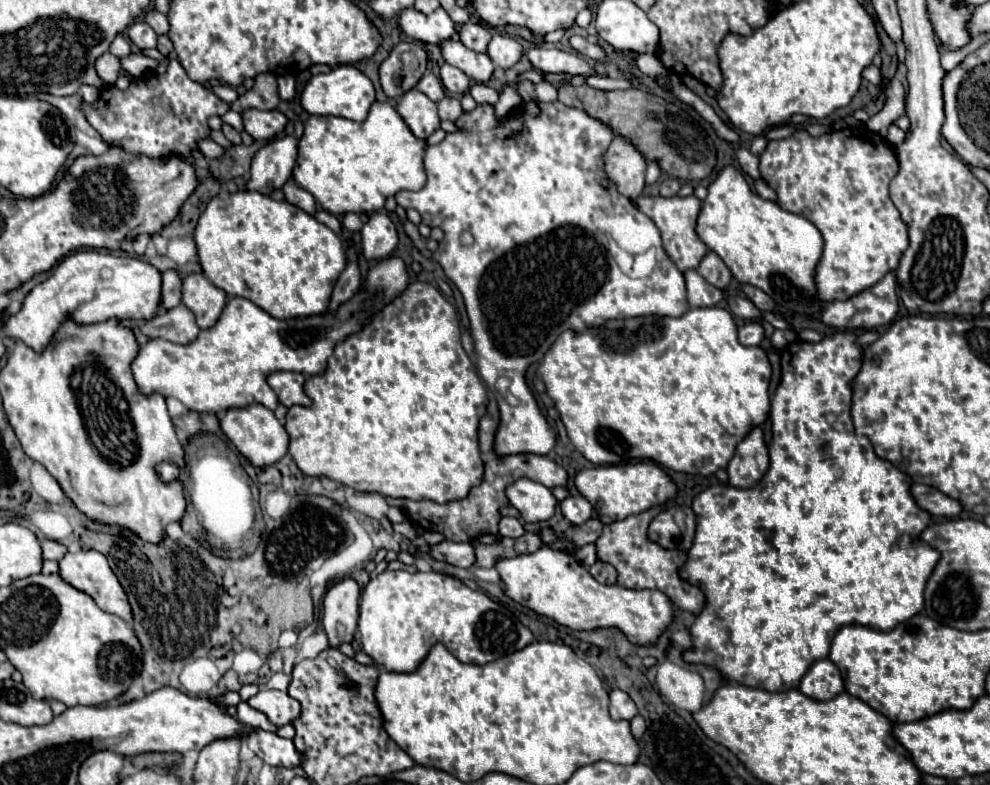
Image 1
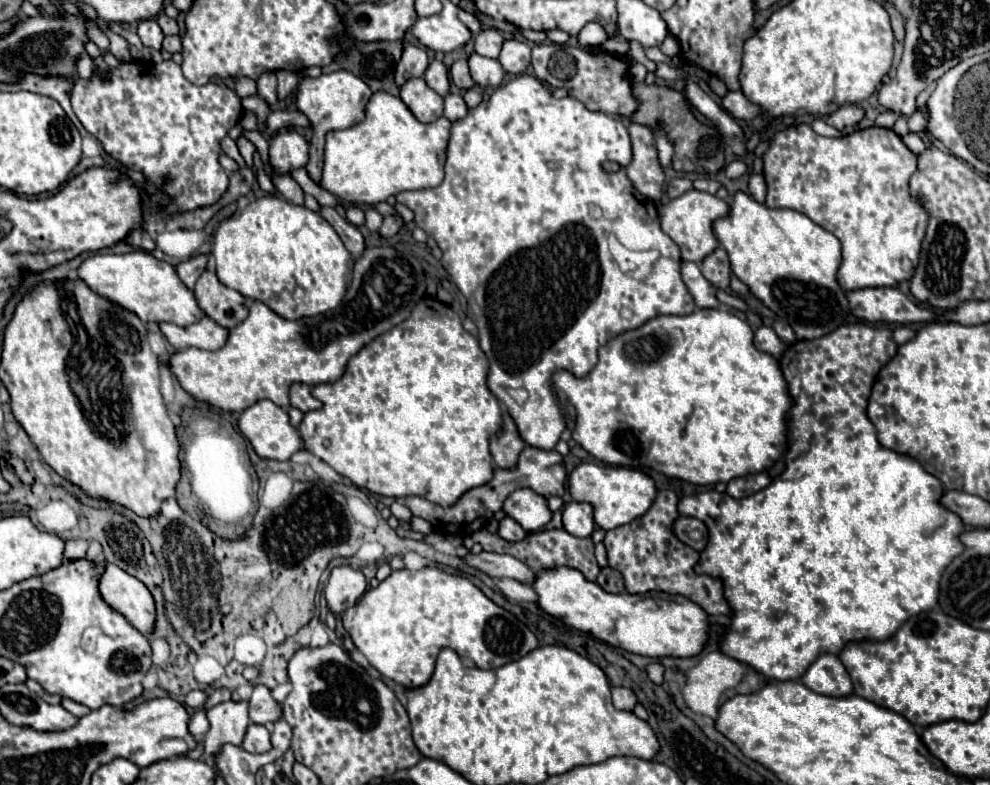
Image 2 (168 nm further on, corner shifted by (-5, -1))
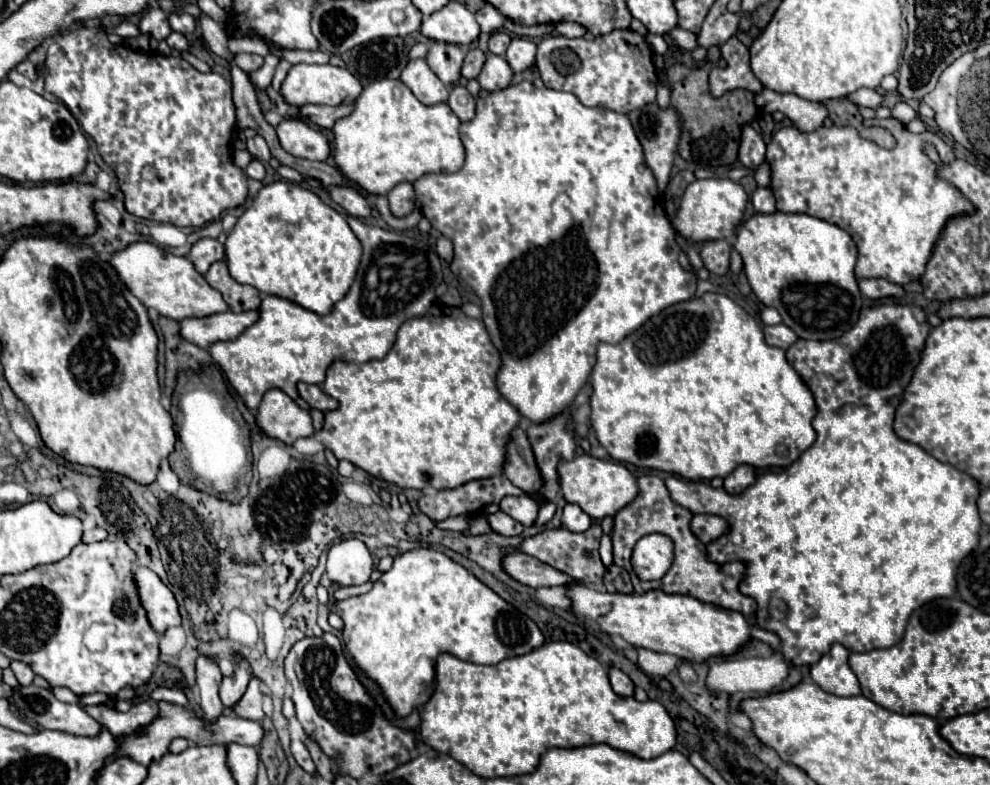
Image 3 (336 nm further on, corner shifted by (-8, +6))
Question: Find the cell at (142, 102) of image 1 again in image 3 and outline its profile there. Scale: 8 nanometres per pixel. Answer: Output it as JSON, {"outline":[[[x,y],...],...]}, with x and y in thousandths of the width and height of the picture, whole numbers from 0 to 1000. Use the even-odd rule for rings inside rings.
{"outline":[[[78,34],[72,37],[68,45],[62,45],[58,50],[58,55],[52,55],[47,62],[47,75],[45,80],[39,85],[39,93],[45,101],[45,113],[52,116],[60,129],[64,129],[68,134],[68,139],[80,149],[82,162],[94,175],[94,180],[98,182],[98,190],[102,195],[102,200],[106,203],[106,208],[118,220],[120,225],[120,238],[126,246],[126,264],[132,274],[144,276],[144,279],[155,279],[155,282],[163,282],[163,284],[175,284],[179,289],[201,289],[207,287],[211,282],[215,282],[217,276],[221,276],[225,269],[235,266],[243,259],[247,259],[249,251],[249,228],[245,223],[245,218],[233,208],[233,172],[237,164],[237,131],[233,124],[233,106],[221,96],[221,93],[203,93],[199,90],[195,83],[191,88],[191,80],[183,73],[175,73],[175,70],[163,70],[163,68],[146,68],[146,65],[136,65],[128,57],[114,57],[108,50],[106,37],[102,34]],[[146,210],[155,210],[159,223],[155,231],[146,231],[142,225],[142,218]]]}

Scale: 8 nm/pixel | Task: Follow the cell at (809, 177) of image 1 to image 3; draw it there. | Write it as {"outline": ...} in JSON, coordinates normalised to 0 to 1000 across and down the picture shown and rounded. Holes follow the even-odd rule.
{"outline":[[[902,149],[898,152],[878,152],[872,157],[874,162],[892,162],[896,164],[906,185],[904,190],[890,190],[882,180],[876,180],[868,172],[864,162],[827,162],[823,167],[807,167],[803,159],[787,164],[779,182],[775,185],[775,208],[779,210],[779,243],[785,256],[785,266],[791,271],[815,271],[827,276],[835,284],[841,284],[856,297],[860,297],[868,327],[864,338],[864,353],[880,355],[890,353],[906,363],[916,363],[922,355],[932,350],[932,343],[940,327],[940,317],[944,312],[944,302],[948,302],[948,292],[953,292],[953,282],[963,276],[965,271],[977,271],[981,261],[961,241],[955,231],[944,225],[944,208],[936,200],[934,185],[944,185],[951,205],[961,205],[963,190],[940,167],[924,172],[916,167],[916,162]]]}

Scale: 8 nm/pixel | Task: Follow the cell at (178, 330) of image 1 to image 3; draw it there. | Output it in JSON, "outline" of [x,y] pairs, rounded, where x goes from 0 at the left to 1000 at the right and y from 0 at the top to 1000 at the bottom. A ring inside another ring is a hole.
{"outline":[[[225,396],[203,406],[183,406],[183,429],[199,442],[209,445],[213,437],[219,434],[235,434],[239,432],[252,414],[260,409],[262,399],[235,399]]]}

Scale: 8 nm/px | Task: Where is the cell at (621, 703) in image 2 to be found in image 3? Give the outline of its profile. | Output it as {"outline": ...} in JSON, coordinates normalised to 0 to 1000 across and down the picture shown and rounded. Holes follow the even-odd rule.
{"outline":[[[621,850],[615,852],[615,868],[617,868],[619,880],[621,880],[623,885],[627,885],[627,888],[637,888],[639,880],[641,880],[639,868],[637,868],[629,855],[625,855],[625,852],[621,852]]]}

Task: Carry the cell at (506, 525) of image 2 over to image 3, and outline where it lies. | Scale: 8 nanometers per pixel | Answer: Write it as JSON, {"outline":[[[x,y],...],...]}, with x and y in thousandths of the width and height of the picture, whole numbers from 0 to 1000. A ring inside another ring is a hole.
{"outline":[[[502,651],[498,656],[494,656],[494,669],[500,679],[504,682],[510,682],[510,684],[520,684],[520,682],[526,682],[528,679],[528,669],[524,664],[520,664],[518,659],[514,659],[512,654],[508,651]]]}

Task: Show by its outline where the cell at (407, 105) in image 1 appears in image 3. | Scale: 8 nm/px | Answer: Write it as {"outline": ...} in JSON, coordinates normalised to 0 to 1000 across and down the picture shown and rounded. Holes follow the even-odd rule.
{"outline":[[[417,75],[405,93],[405,103],[415,113],[415,118],[429,134],[449,131],[454,126],[454,113],[447,103],[433,88],[429,75]]]}

